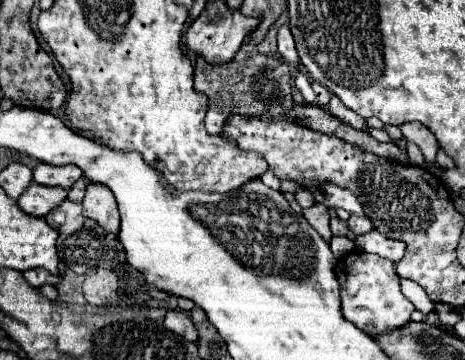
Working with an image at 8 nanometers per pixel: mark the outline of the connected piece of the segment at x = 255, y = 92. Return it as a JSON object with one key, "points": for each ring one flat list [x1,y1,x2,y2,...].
{"points":[[251,40,239,48,235,58,227,64,209,66,197,58,195,66,195,90,209,98,209,110,205,116,205,128,209,134,219,134,227,116,245,114,245,116,283,116,293,106,291,98,291,70,277,56,263,56,257,52,257,46]]}

